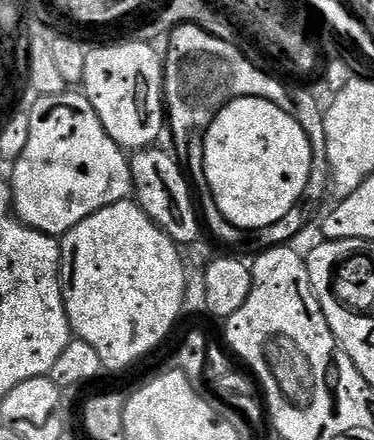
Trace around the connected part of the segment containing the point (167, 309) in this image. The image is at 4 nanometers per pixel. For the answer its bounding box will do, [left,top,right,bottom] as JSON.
[59,199,188,373]

